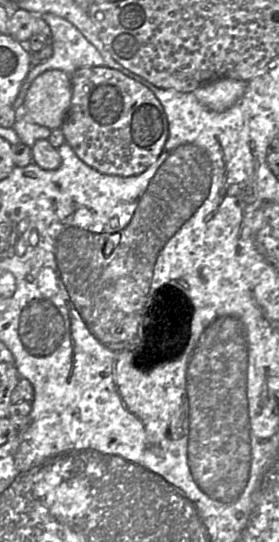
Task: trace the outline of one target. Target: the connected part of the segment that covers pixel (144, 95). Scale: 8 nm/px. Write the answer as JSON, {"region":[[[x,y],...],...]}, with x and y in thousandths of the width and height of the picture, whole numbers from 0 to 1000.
{"region":[[[380,122],[283,127],[251,146],[254,192],[219,242],[276,290],[384,323],[462,327],[530,312],[570,292],[606,251],[595,208],[548,170]]]}

